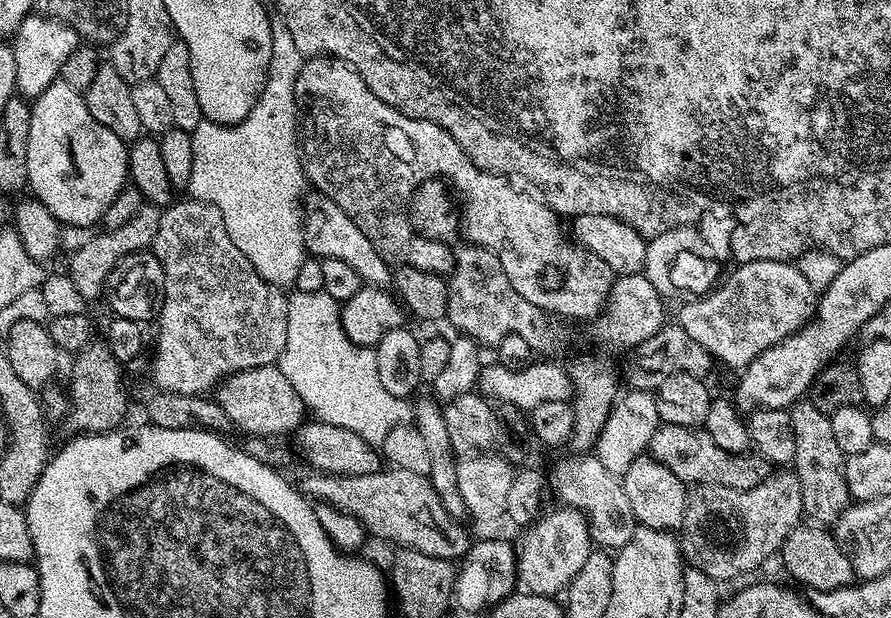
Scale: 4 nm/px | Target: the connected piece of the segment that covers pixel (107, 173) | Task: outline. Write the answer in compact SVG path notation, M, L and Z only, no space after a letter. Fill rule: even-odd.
M62 79L55 80L42 94L30 104L30 138L26 146L27 187L32 188L31 195L42 201L46 210L61 225L73 224L76 228L88 228L91 224L99 225L107 207L114 202L128 180L128 150L125 141L106 130L86 106L82 92L74 89Z

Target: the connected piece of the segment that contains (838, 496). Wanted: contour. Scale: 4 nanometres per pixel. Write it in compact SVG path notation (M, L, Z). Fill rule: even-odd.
M801 398L790 409L796 449L791 463L800 489L804 506L804 516L813 525L832 526L838 517L853 503L846 484L846 457L834 439L831 415L812 404L811 399Z

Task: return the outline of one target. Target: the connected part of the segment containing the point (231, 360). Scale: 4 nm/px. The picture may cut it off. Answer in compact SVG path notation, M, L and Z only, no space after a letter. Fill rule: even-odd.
M183 198L184 200L177 199L175 202L168 205L167 208L163 209L160 214L160 221L158 222L158 234L154 238L154 242L151 246L151 251L156 253L158 262L162 262L162 274L164 275L164 301L160 307L160 314L158 317L158 325L160 329L156 332L156 357L152 360L152 380L157 389L162 392L173 392L178 395L192 395L192 396L203 396L211 393L215 389L216 385L220 381L227 378L227 376L233 376L235 372L241 372L242 370L254 370L258 366L266 366L267 364L276 364L280 359L282 350L286 346L286 318L288 317L288 296L286 295L283 287L271 284L264 280L259 274L258 270L254 270L254 266L250 266L250 258L246 258L246 254L242 254L242 250L238 250L238 246L234 246L234 242L230 242L230 234L226 234L226 222L222 222L222 214L218 210L218 206L210 206L206 202L201 200L194 200L191 198Z

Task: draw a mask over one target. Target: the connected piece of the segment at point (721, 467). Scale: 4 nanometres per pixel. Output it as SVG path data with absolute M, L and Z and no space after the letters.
M661 423L652 438L650 455L666 470L678 474L678 478L688 486L702 484L721 484L727 488L750 490L768 479L770 464L759 454L727 453L714 444L704 430L686 425L670 425Z

